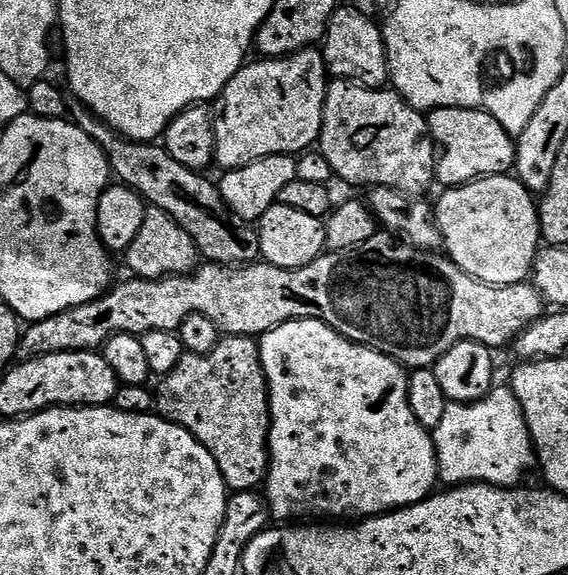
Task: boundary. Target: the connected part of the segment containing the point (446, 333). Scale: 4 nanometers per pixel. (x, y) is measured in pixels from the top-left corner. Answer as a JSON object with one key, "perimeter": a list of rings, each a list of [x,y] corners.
{"perimeter":[[[376,234],[369,238],[359,248],[351,248],[347,252],[328,251],[326,254],[317,257],[313,262],[309,262],[304,268],[278,268],[266,262],[256,262],[244,264],[242,266],[224,266],[222,264],[204,263],[198,270],[186,276],[165,276],[161,280],[140,280],[130,278],[123,285],[112,287],[110,290],[98,296],[95,300],[90,300],[87,304],[82,304],[76,308],[65,310],[53,318],[36,320],[28,323],[23,330],[23,336],[19,340],[20,361],[32,360],[34,356],[48,356],[49,354],[61,354],[62,352],[93,352],[102,349],[103,345],[115,336],[120,336],[122,332],[130,336],[142,338],[145,333],[153,330],[165,330],[166,332],[178,332],[179,328],[193,314],[201,314],[217,326],[223,336],[249,336],[258,338],[269,330],[281,326],[290,320],[323,320],[333,330],[337,330],[345,338],[349,338],[355,344],[364,344],[367,348],[377,350],[389,358],[393,358],[398,364],[403,365],[408,370],[417,368],[431,368],[439,359],[446,354],[450,348],[457,346],[457,342],[462,340],[475,340],[483,344],[486,348],[498,350],[506,346],[514,345],[515,340],[527,329],[530,324],[535,324],[542,320],[545,315],[545,301],[540,292],[535,289],[534,283],[524,282],[522,284],[486,284],[477,278],[470,276],[465,270],[461,270],[451,261],[450,256],[440,254],[435,250],[424,250],[416,248],[406,242],[400,242],[391,234]]]}

